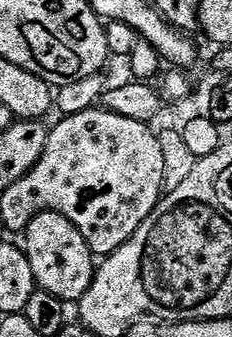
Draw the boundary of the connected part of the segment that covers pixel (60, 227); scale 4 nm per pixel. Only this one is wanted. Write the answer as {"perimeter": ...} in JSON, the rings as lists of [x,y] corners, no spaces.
{"perimeter":[[[41,212],[25,227],[23,239],[23,247],[31,262],[38,289],[55,294],[66,302],[80,301],[93,281],[95,257],[77,227],[67,222],[63,214]]]}

